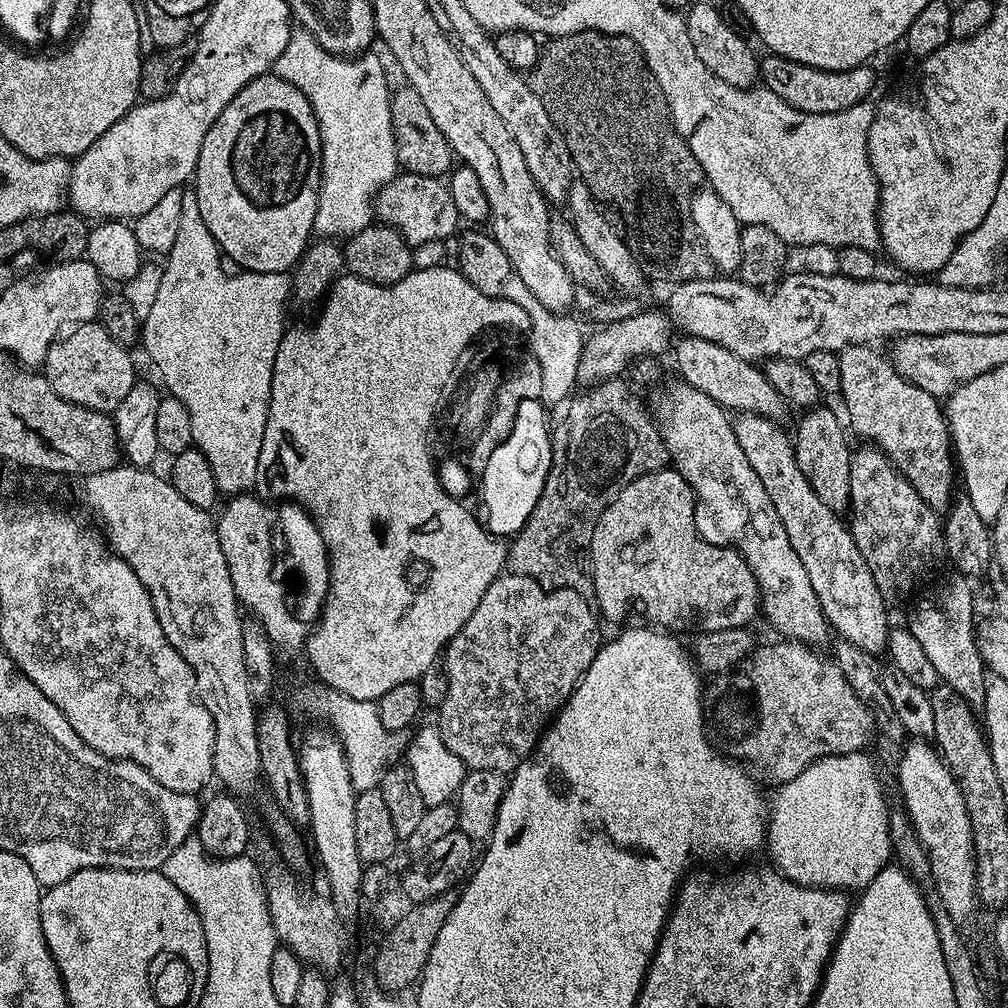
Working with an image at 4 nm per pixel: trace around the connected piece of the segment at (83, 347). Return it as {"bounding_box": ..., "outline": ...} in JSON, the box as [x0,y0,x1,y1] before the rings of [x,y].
{"bounding_box":[42,323,138,414],"outline":[[[100,323],[78,324],[48,348],[42,374],[50,382],[51,389],[64,401],[95,412],[112,414],[138,381],[128,352],[131,351],[125,345],[110,338],[109,332]]]}

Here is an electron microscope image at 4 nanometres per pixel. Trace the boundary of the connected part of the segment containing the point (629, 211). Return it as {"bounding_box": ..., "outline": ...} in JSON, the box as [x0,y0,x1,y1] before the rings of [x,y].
{"bounding_box":[526,30,710,282],"outline":[[[591,30],[574,33],[572,36],[557,36],[549,39],[539,49],[535,67],[532,68],[526,81],[533,88],[534,94],[541,99],[546,112],[553,119],[554,126],[557,127],[562,134],[562,138],[565,139],[579,179],[592,191],[597,201],[603,202],[605,205],[615,205],[616,209],[624,215],[627,231],[631,235],[636,235],[636,240],[640,243],[640,250],[638,248],[639,255],[644,260],[645,258],[648,259],[654,267],[661,268],[672,279],[672,282],[696,280],[702,274],[707,273],[710,264],[704,254],[704,243],[700,241],[700,236],[697,234],[696,227],[692,221],[692,195],[698,191],[702,184],[700,164],[694,158],[692,151],[686,146],[684,139],[678,134],[678,130],[672,121],[666,98],[662,94],[654,74],[648,69],[648,61],[639,46],[628,36],[611,36],[605,32],[594,32]]]}

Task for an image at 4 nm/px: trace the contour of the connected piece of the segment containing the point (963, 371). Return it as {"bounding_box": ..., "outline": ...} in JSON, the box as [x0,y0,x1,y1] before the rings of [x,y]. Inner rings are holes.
{"bounding_box":[892,334,984,398],"outline":[[[906,334],[893,341],[892,365],[911,384],[937,398],[949,395],[959,384],[984,374],[984,334]]]}

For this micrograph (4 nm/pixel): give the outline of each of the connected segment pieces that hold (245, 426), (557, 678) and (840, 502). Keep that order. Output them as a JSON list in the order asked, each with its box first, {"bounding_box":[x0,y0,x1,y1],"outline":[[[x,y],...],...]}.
[{"bounding_box":[142,186,293,494],"outline":[[[188,186],[182,191],[182,214],[179,219],[178,236],[174,246],[167,252],[166,261],[162,264],[161,285],[158,287],[158,296],[154,304],[142,320],[142,344],[144,340],[144,352],[152,359],[154,367],[160,371],[164,379],[167,391],[174,398],[178,398],[186,406],[190,414],[190,426],[192,427],[192,443],[199,448],[202,455],[210,462],[210,470],[214,470],[214,482],[221,493],[244,494],[256,483],[258,474],[258,454],[262,454],[262,438],[266,434],[266,422],[270,410],[270,390],[272,389],[272,375],[274,374],[274,358],[278,354],[278,346],[282,342],[286,331],[284,324],[284,303],[292,292],[293,277],[288,272],[250,272],[241,271],[241,276],[231,276],[224,272],[220,265],[222,253],[220,247],[214,242],[210,230],[206,230],[206,222],[202,222],[202,214],[198,210],[198,198],[195,187]]]},{"bounding_box":[438,576,600,774],"outline":[[[497,576],[486,594],[482,594],[478,610],[470,614],[470,622],[458,630],[442,656],[442,667],[448,675],[448,693],[446,702],[438,709],[440,737],[453,754],[458,754],[465,769],[511,774],[532,755],[544,729],[571,698],[600,651],[599,623],[589,597],[578,594],[573,588],[549,591],[529,576]]]},{"bounding_box":[794,406,853,514],"outline":[[[813,406],[803,413],[804,416],[796,424],[794,433],[794,447],[798,467],[802,474],[814,488],[814,493],[822,503],[834,513],[844,514],[849,511],[850,505],[850,461],[853,449],[848,448],[848,440],[844,437],[844,428],[840,420],[828,408]]]}]

